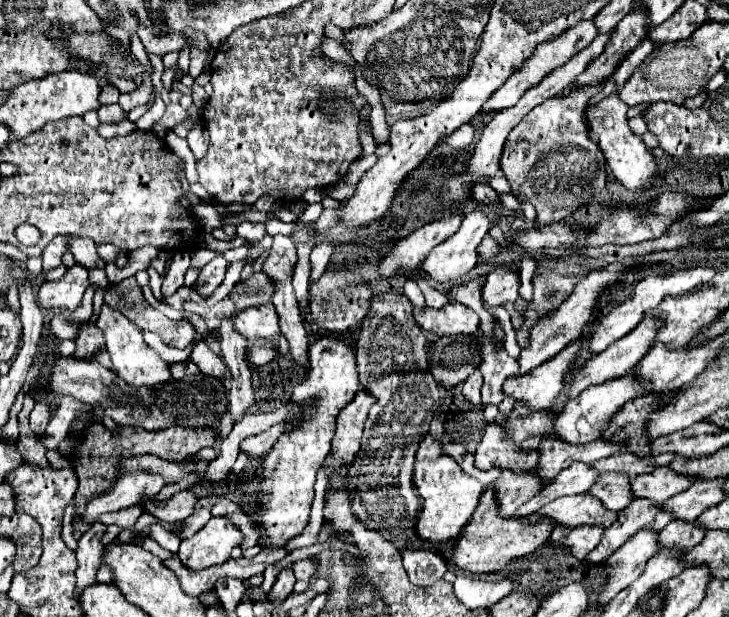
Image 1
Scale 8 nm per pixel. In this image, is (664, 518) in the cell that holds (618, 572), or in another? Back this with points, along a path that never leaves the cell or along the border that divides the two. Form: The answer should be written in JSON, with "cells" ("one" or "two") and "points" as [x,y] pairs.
{"cells":"two","points":[[606,562],[625,541],[628,541],[641,529],[649,528],[658,532]]}

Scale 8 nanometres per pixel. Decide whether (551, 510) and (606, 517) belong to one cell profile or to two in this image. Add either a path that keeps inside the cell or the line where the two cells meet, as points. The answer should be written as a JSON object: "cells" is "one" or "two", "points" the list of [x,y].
{"cells":"one","points":[[583,506]]}

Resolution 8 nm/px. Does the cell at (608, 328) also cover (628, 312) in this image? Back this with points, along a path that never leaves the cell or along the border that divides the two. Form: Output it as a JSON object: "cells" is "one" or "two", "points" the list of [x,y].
{"cells":"one","points":[[620,326]]}

